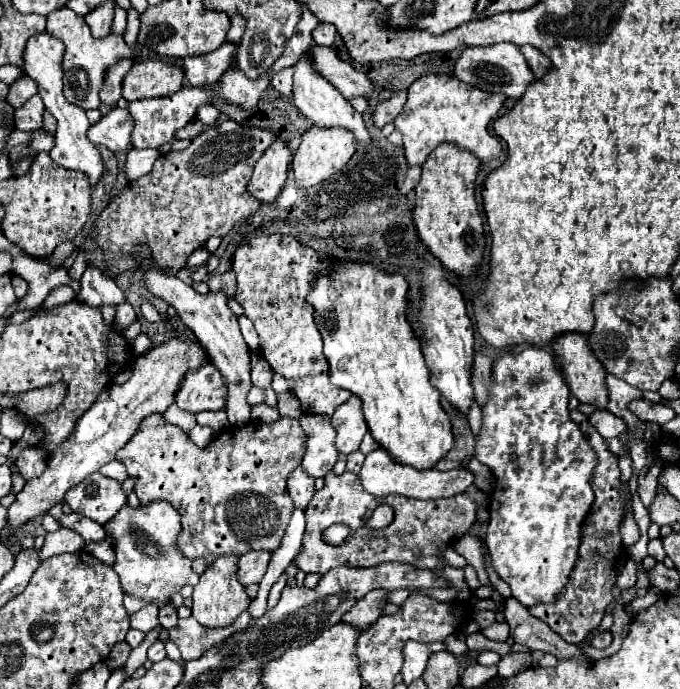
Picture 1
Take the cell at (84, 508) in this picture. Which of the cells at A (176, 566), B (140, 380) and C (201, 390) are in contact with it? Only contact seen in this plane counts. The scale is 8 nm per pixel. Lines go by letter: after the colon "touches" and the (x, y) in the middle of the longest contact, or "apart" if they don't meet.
A: touches (115, 515)
B: touches (79, 483)
C: apart

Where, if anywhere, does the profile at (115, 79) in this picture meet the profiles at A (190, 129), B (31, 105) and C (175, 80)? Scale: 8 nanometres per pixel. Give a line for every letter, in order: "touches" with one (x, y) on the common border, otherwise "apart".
A: apart
B: apart
C: touches (124, 78)

